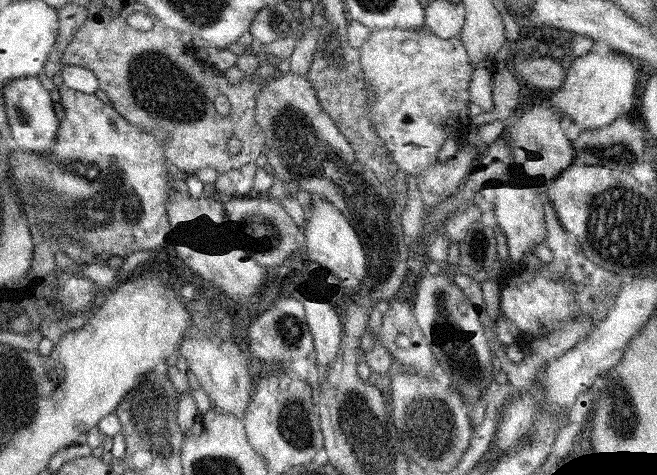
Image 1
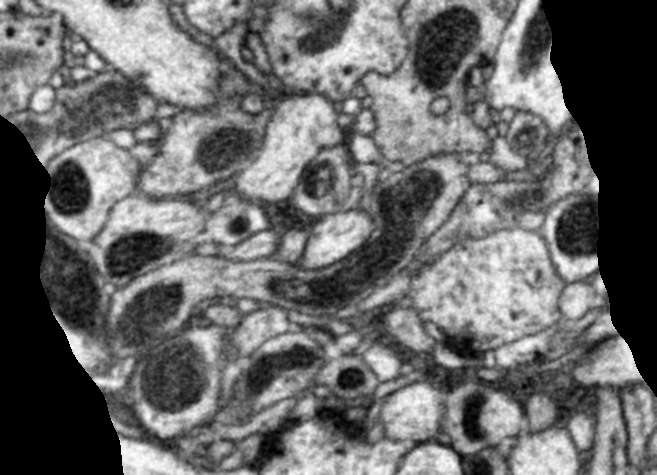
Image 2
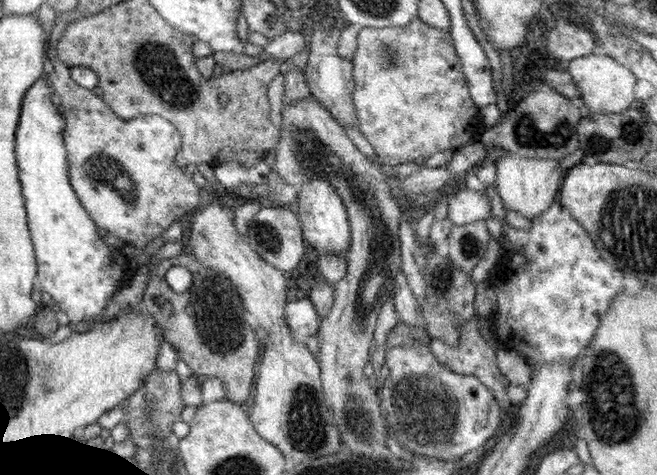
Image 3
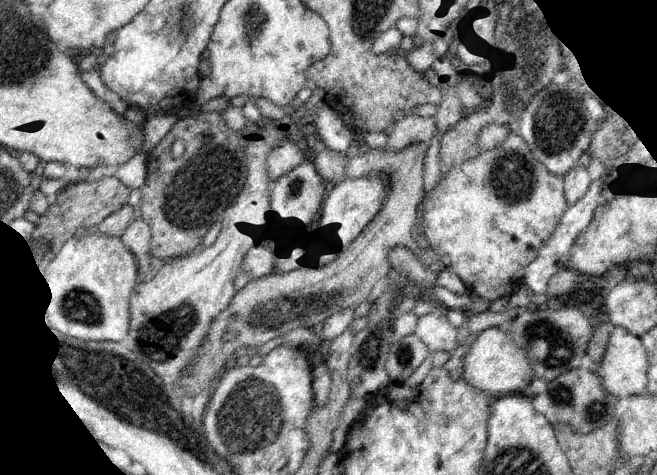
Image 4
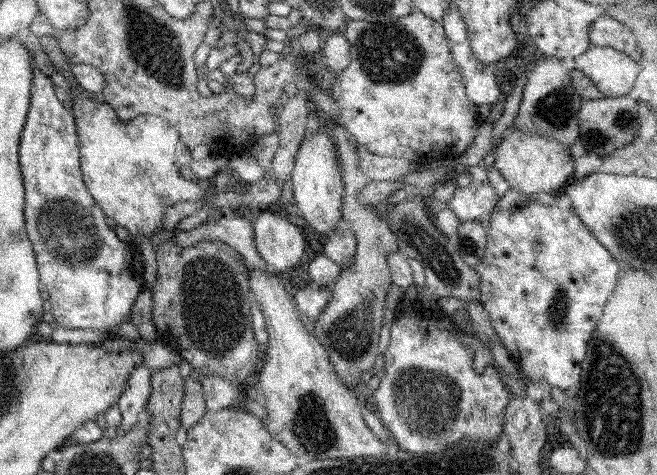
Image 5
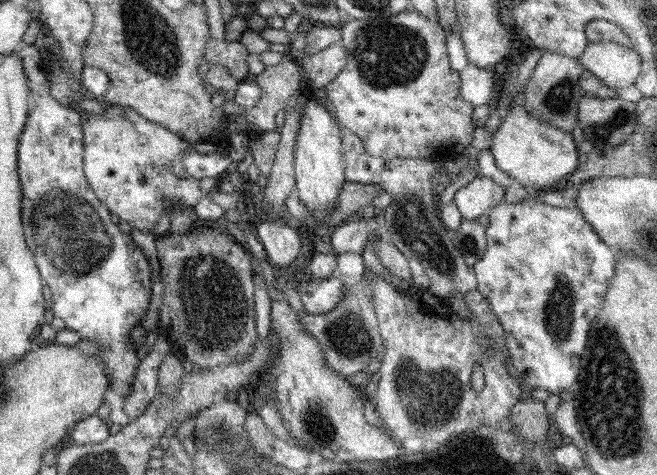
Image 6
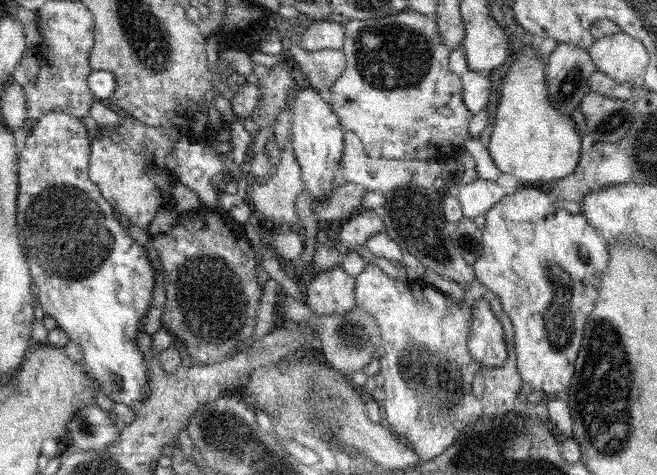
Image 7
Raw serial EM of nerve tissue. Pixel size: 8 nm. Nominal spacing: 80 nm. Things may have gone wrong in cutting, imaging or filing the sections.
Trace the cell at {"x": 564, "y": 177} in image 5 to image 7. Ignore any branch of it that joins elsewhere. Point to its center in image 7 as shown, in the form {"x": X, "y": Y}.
{"x": 528, "y": 138}

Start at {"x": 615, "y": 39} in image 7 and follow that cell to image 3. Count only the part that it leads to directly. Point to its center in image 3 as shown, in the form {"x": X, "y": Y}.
{"x": 605, "y": 86}

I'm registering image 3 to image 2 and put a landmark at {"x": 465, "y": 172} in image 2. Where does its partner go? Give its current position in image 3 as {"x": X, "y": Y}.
{"x": 292, "y": 90}

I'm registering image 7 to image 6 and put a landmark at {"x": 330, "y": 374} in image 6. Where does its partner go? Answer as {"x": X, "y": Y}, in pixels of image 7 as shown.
{"x": 334, "y": 373}

